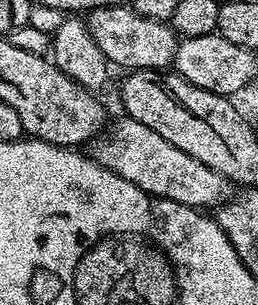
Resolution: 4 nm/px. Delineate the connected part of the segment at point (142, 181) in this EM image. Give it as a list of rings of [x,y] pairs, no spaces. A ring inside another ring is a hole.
[[[120,116],[112,127],[109,125],[106,132],[91,143],[90,148],[90,156],[102,164],[102,168],[122,176],[122,180],[130,180],[130,184],[155,198],[174,200],[178,204],[197,208],[216,208],[234,194],[233,183],[226,176],[214,172],[214,168],[206,168],[206,164],[182,152],[182,148],[174,148],[174,144],[162,140],[162,136],[146,128],[146,124],[127,116]]]

